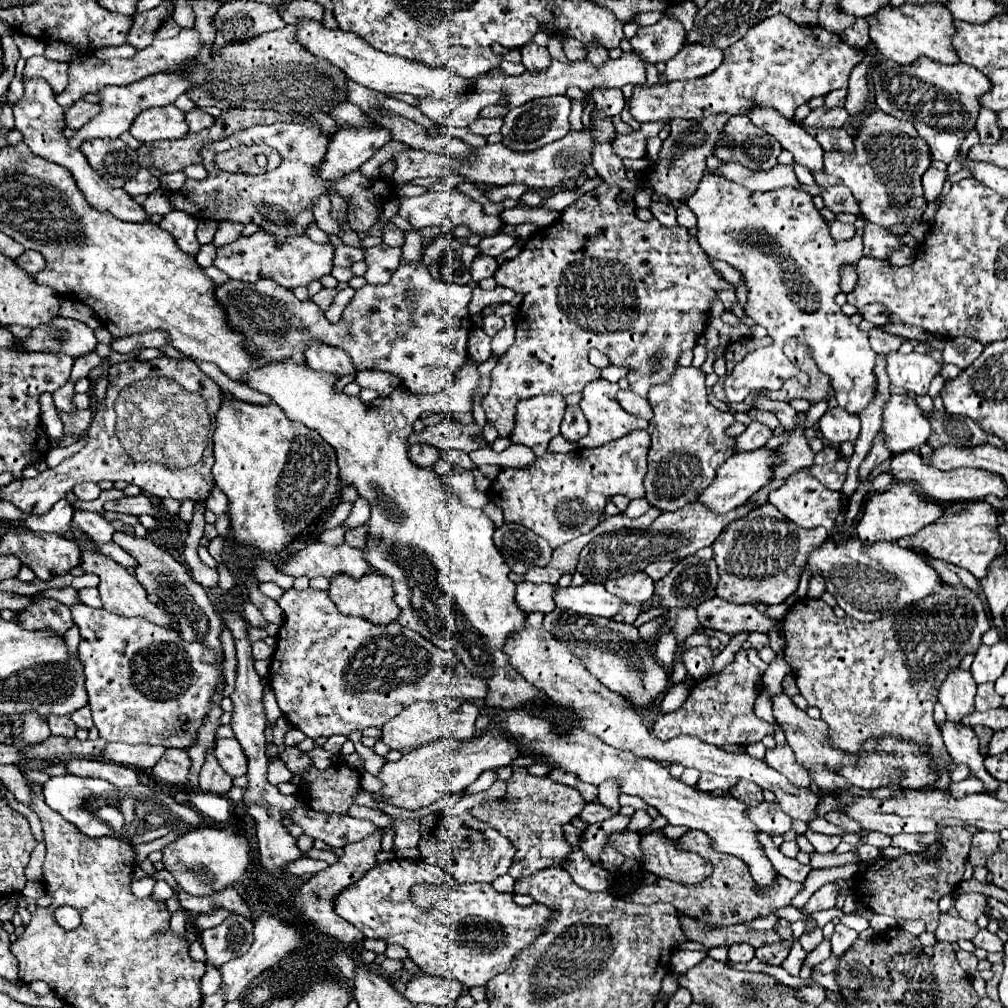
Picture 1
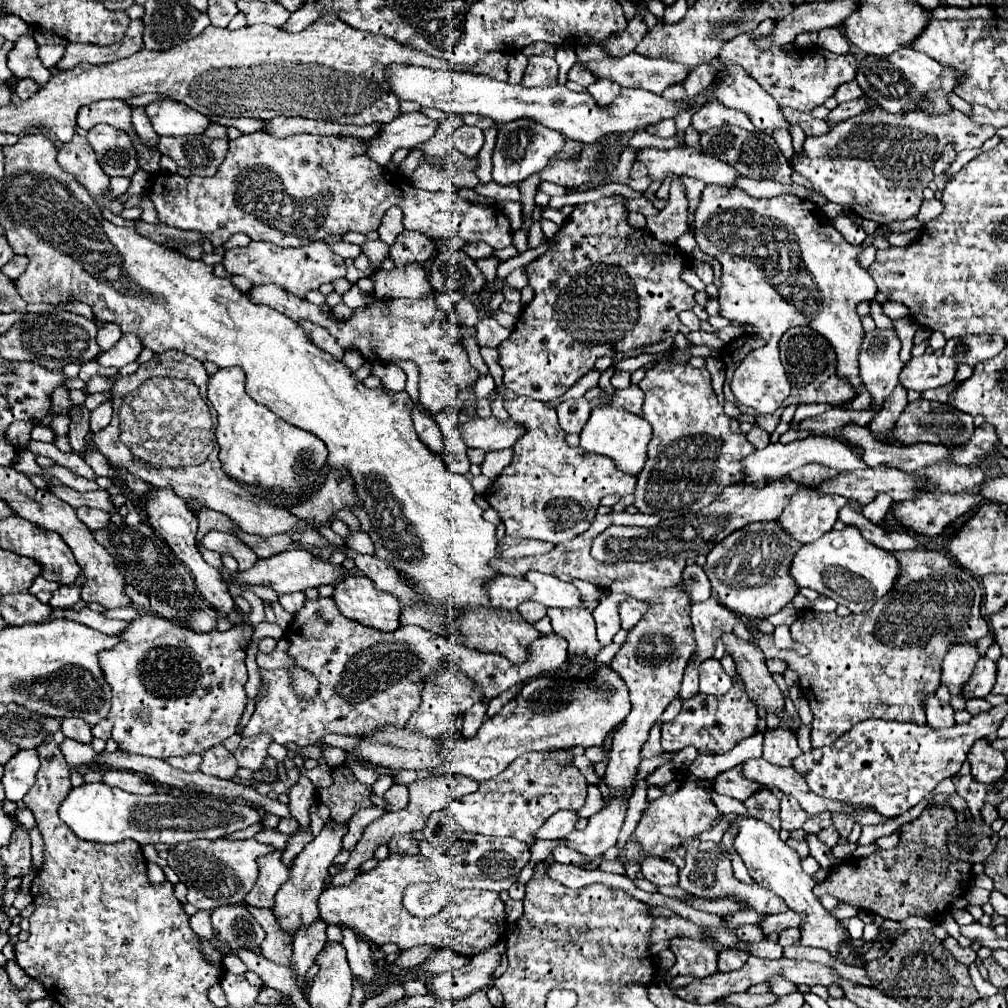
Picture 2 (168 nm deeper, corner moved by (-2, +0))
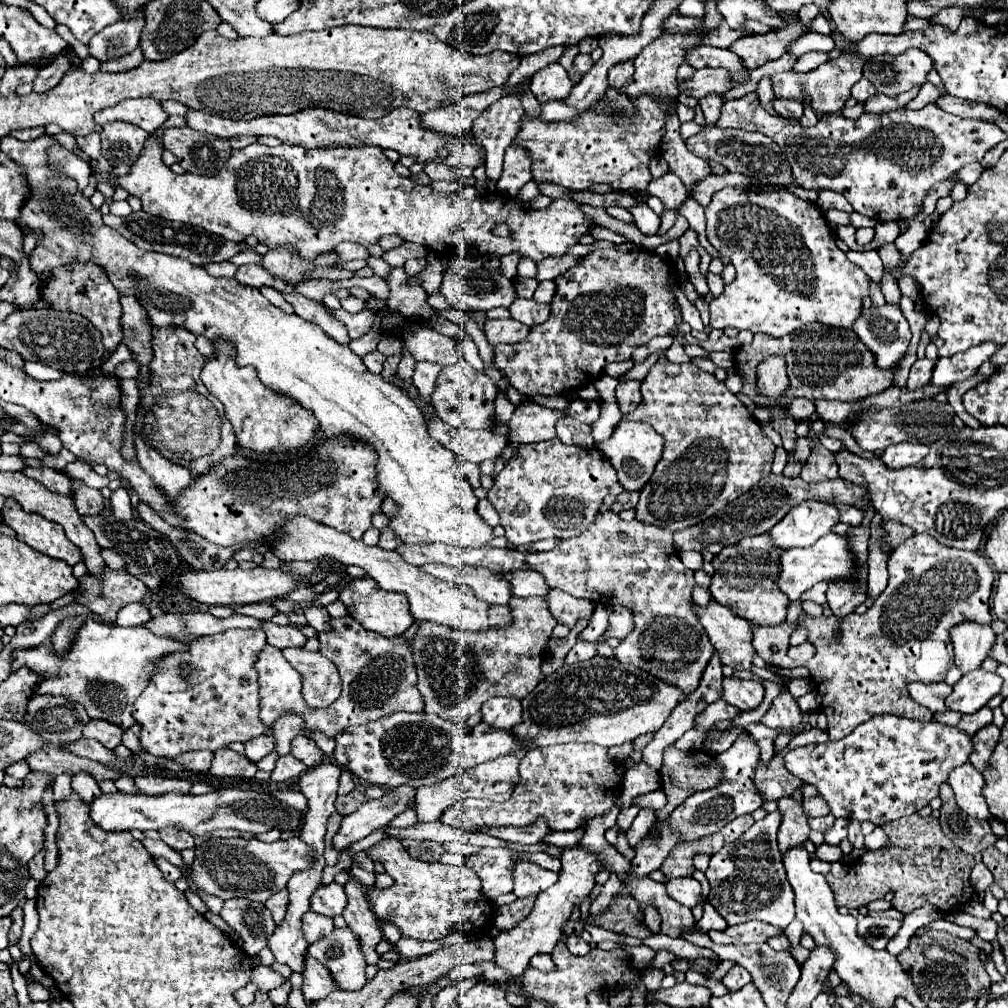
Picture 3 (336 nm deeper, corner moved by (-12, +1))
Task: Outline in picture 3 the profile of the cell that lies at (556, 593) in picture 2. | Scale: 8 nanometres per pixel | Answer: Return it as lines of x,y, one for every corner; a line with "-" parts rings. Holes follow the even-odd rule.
510,571
500,575
510,583
510,591
516,597
532,597
532,595
544,597
550,591
550,587
546,587
544,577
538,571

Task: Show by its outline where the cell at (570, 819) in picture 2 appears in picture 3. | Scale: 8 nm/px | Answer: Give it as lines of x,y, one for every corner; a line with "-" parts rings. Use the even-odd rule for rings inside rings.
538,819
536,823
526,825
526,827
488,827
486,833
500,837
504,841
516,841
522,845
532,845
532,843
538,843
546,833
550,833
550,829
542,819

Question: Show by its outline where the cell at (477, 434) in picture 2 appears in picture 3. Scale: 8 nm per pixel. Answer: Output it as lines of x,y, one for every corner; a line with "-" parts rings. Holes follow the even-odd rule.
526,403
516,407
508,429
512,443
538,443
556,437
556,423
566,411
548,409
536,403

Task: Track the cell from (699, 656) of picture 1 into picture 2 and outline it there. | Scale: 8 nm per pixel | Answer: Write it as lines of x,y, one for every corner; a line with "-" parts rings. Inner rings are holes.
708,658
700,664
700,692
704,694
726,694
732,686
732,678
722,668
720,660

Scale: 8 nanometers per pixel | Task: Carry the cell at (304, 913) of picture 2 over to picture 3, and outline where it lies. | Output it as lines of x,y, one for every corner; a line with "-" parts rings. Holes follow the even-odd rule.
398,787
396,791
388,791
384,797
366,801
358,811
346,815
342,819
340,831
332,839
334,849
340,851
350,843
370,835
376,829
386,827
396,815
414,807
416,791
412,787

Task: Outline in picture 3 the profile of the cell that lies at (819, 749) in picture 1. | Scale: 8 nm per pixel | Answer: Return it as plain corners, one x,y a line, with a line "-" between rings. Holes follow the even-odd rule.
710,601
708,607
694,605
692,609
716,647
720,663
732,669
750,669
756,653
752,647
750,623
716,601

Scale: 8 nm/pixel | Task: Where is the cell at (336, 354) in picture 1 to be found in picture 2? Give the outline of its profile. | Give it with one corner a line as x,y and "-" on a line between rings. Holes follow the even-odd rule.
302,320
300,324
302,324
304,332
308,334
308,338
312,340
312,344
316,344
318,348
322,348
322,350
328,352
330,356
334,356
334,360
342,360
344,348
334,340
334,336
330,336
330,334
326,332
326,328
322,328
322,326
318,326
318,324
310,322
310,320

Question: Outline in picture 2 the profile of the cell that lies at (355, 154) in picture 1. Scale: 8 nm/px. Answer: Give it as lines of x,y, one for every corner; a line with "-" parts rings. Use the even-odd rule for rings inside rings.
420,112
400,114
392,122
382,124
382,128
374,136
374,140
368,138
368,140
362,140
362,144
364,144
366,156
370,160
374,160
380,166
388,166
390,156
398,148
408,148
410,150
410,148
426,142
428,138
434,136
436,128
438,128
438,122
426,118

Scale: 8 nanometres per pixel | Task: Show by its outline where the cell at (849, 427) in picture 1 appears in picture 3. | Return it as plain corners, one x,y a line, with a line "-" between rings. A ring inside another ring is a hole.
898,443
898,445
890,445
884,455
882,461
888,469
902,469
908,465
914,465
916,461
924,459
924,455
928,453
928,445
922,443

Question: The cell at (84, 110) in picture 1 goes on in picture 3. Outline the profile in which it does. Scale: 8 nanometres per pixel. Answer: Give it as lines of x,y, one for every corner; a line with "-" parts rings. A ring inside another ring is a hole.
128,99
124,103
118,103
116,107
98,111
94,119
96,125
106,125
110,121
128,121
148,133
154,133
168,119
168,113
156,99

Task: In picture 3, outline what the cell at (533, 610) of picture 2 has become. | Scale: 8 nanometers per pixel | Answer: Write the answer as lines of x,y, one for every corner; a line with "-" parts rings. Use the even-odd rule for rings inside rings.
510,597
508,607
512,611
512,623
502,629
488,629
480,633
460,631
442,627
438,623
420,621
418,631
412,639
412,657
418,671
418,691
422,693
426,701
428,713
436,713
442,719
466,723
474,713
480,711
482,703
490,697
516,697
524,699
542,679
542,663
544,663
544,647
552,635
552,629
556,627
556,619
552,619
548,605
544,603
544,597

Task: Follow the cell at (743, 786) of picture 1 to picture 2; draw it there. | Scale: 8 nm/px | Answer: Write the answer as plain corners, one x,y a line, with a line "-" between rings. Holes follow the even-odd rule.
768,788
758,790
754,796
750,796
744,802
744,806
746,806
748,814
758,816
760,820
766,820
774,830
780,830
780,818
778,818
780,800

